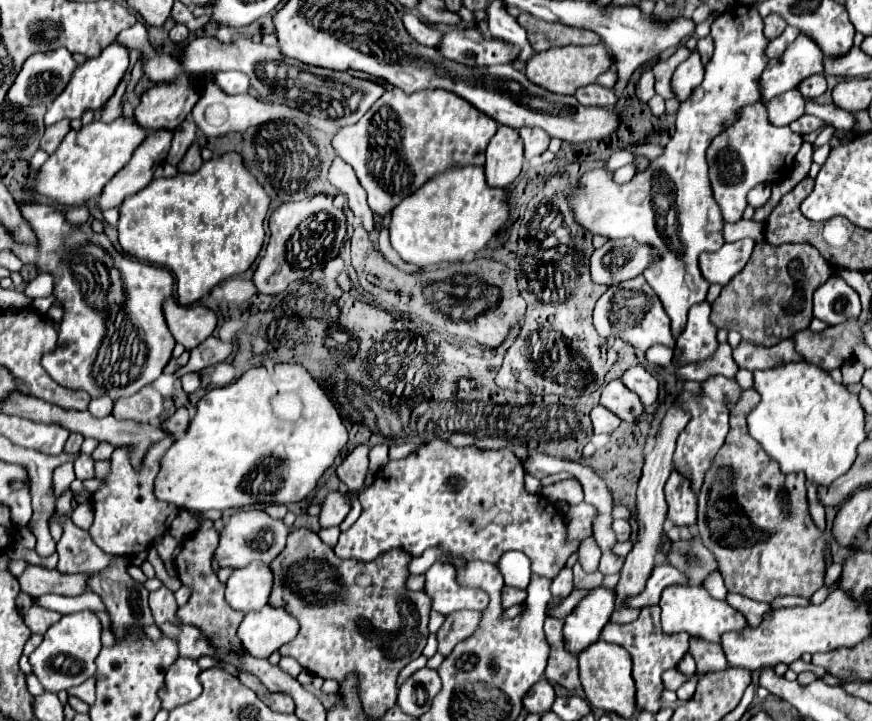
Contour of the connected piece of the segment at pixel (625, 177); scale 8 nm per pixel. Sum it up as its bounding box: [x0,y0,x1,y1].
[612,166,634,184]

